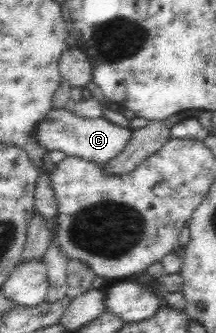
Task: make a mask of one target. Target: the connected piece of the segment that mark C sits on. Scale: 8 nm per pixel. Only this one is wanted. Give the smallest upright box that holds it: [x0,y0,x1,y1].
[36,109,133,163]

